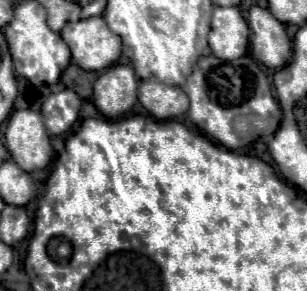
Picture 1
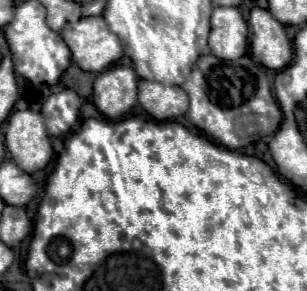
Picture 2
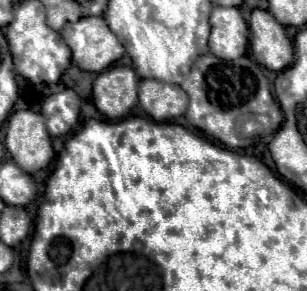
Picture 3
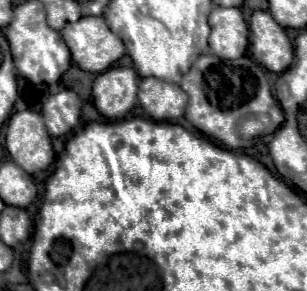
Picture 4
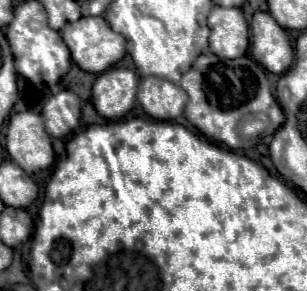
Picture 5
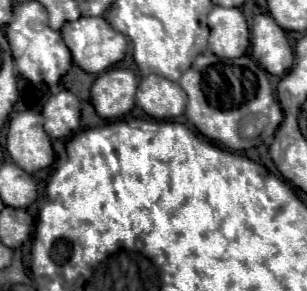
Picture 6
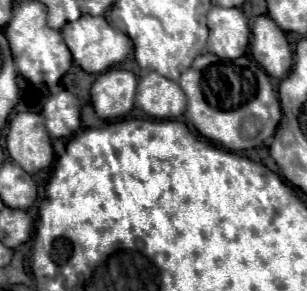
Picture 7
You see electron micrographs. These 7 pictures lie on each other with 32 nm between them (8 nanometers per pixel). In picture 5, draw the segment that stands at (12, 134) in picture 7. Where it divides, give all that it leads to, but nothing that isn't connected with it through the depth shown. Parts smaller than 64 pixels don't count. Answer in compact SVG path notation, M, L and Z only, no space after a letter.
M30 110L12 114L6 134L6 150L28 174L48 168L54 162L54 150L50 136L44 130L44 118Z

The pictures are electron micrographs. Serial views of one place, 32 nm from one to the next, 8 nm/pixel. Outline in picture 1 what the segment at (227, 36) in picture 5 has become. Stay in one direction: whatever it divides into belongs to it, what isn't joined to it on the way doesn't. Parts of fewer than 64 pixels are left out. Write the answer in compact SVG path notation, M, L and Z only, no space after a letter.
M214 8L208 44L220 60L236 60L246 54L248 24L238 8Z

